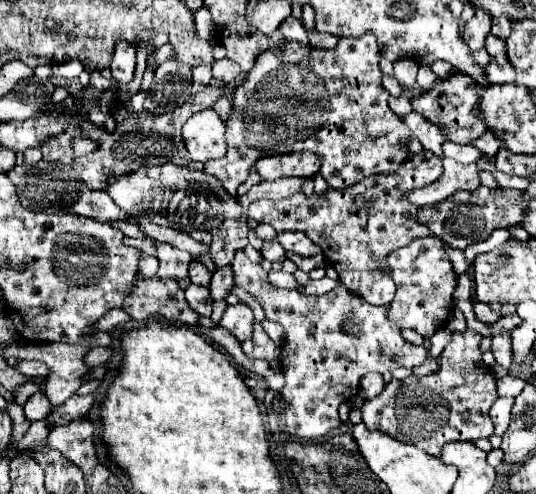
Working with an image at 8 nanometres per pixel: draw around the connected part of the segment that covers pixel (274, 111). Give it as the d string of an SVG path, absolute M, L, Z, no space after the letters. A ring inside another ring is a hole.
M363 34L357 38L341 38L341 44L333 48L335 66L327 78L319 78L319 74L305 70L305 62L255 62L255 70L251 70L251 74L247 74L243 84L235 90L233 112L225 122L225 136L233 136L227 148L229 156L205 162L205 172L221 180L223 188L233 196L237 194L237 188L247 180L249 168L255 164L255 160L263 158L263 154L289 154L309 150L321 156L321 174L333 190L353 186L355 182L361 182L373 174L395 172L403 160L409 158L403 144L411 138L411 132L387 104L389 92L383 88L379 61L380 51L375 35Z

